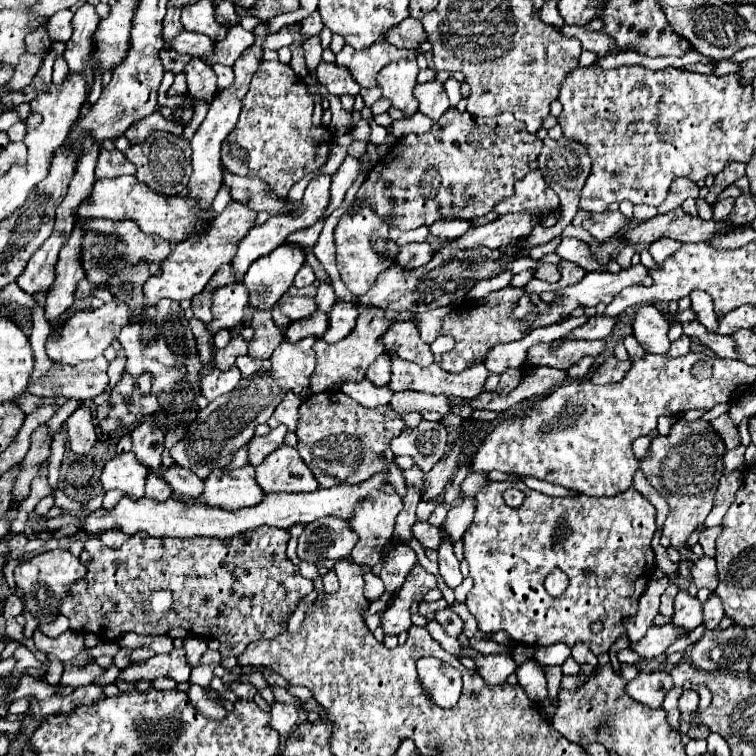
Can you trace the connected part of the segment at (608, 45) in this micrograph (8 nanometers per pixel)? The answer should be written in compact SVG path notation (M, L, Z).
M562 26L558 32L564 34L564 36L568 36L568 38L580 40L582 50L594 52L598 58L604 58L604 56L614 54L614 52L628 50L628 48L620 48L606 32L594 32L594 30L582 28L582 26Z

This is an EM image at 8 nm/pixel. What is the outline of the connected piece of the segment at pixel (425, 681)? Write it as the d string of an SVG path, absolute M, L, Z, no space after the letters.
M420 658L416 662L418 680L430 700L440 708L456 706L462 692L462 678L456 668L442 660Z

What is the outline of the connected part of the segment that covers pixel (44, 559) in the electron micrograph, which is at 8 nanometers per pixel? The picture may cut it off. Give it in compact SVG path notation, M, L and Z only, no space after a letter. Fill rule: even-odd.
M66 548L48 550L48 552L24 562L24 564L18 564L14 570L16 586L20 586L24 590L24 604L32 612L32 616L36 618L38 624L50 624L58 618L60 600L68 596L68 586L82 580L84 576L86 576L84 564L80 562L78 556L74 556Z

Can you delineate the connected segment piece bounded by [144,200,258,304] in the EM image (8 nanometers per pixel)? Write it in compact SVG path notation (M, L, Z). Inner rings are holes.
M232 200L226 210L214 220L214 224L204 232L204 236L194 236L182 244L176 244L172 254L168 256L166 262L162 262L162 274L160 276L152 276L148 282L146 282L146 304L156 304L158 300L162 298L170 298L170 300L176 300L176 302L182 302L182 300L190 300L194 298L196 294L200 294L204 290L204 286L208 284L208 280L214 276L214 272L222 266L222 264L228 264L232 258L234 258L234 252L238 250L238 242L248 234L248 230L256 224L256 212L250 210L246 204L242 202L236 202Z

